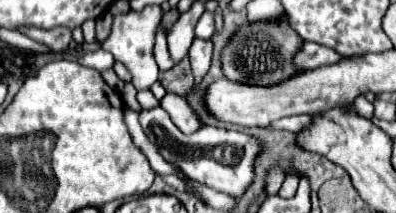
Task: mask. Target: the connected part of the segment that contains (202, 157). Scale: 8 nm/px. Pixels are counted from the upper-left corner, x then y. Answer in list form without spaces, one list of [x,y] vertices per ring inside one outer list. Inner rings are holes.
[[[161,106],[141,110],[139,124],[147,134],[147,138],[151,140],[151,144],[159,150],[159,154],[167,162],[181,166],[181,170],[189,178],[207,184],[209,188],[215,188],[219,192],[225,192],[229,196],[241,196],[243,190],[251,184],[253,160],[259,154],[259,142],[255,138],[237,130],[225,130],[215,126],[203,126],[191,136],[185,136],[183,132],[179,132],[179,128],[171,122],[169,114]]]

